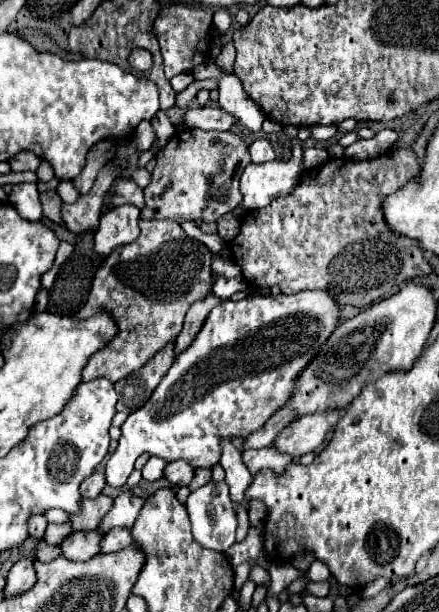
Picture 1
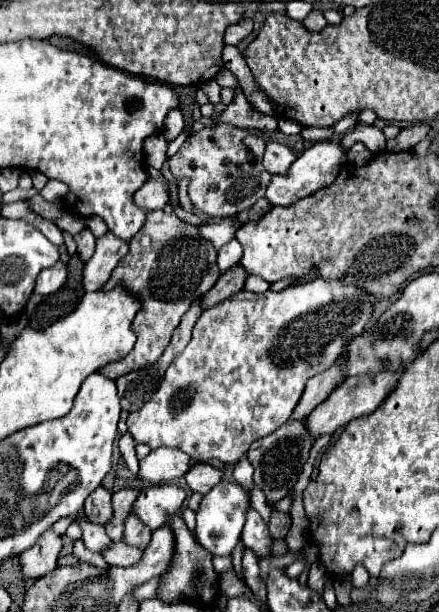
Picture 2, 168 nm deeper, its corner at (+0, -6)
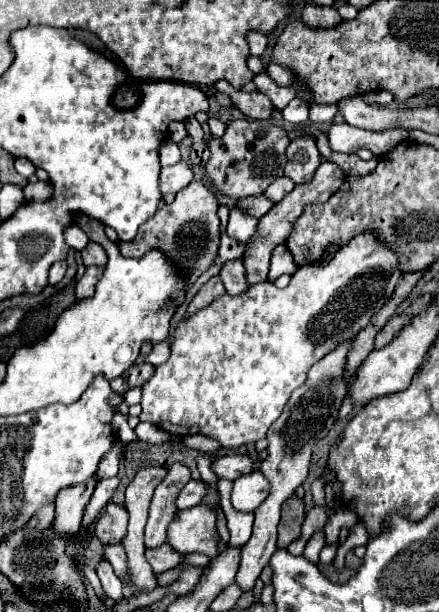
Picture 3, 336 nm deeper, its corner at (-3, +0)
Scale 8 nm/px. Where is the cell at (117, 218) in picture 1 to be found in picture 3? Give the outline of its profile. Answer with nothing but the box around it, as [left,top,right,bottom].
[76,266,104,300]

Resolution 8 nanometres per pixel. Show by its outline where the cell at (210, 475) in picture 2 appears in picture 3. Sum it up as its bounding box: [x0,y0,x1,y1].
[210,454,254,480]

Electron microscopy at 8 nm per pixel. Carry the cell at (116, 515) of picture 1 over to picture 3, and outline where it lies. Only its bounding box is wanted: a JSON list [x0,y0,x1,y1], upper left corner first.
[176,478,208,510]

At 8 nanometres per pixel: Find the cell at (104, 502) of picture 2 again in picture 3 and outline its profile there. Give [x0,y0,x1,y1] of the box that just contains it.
[94,502,128,544]

